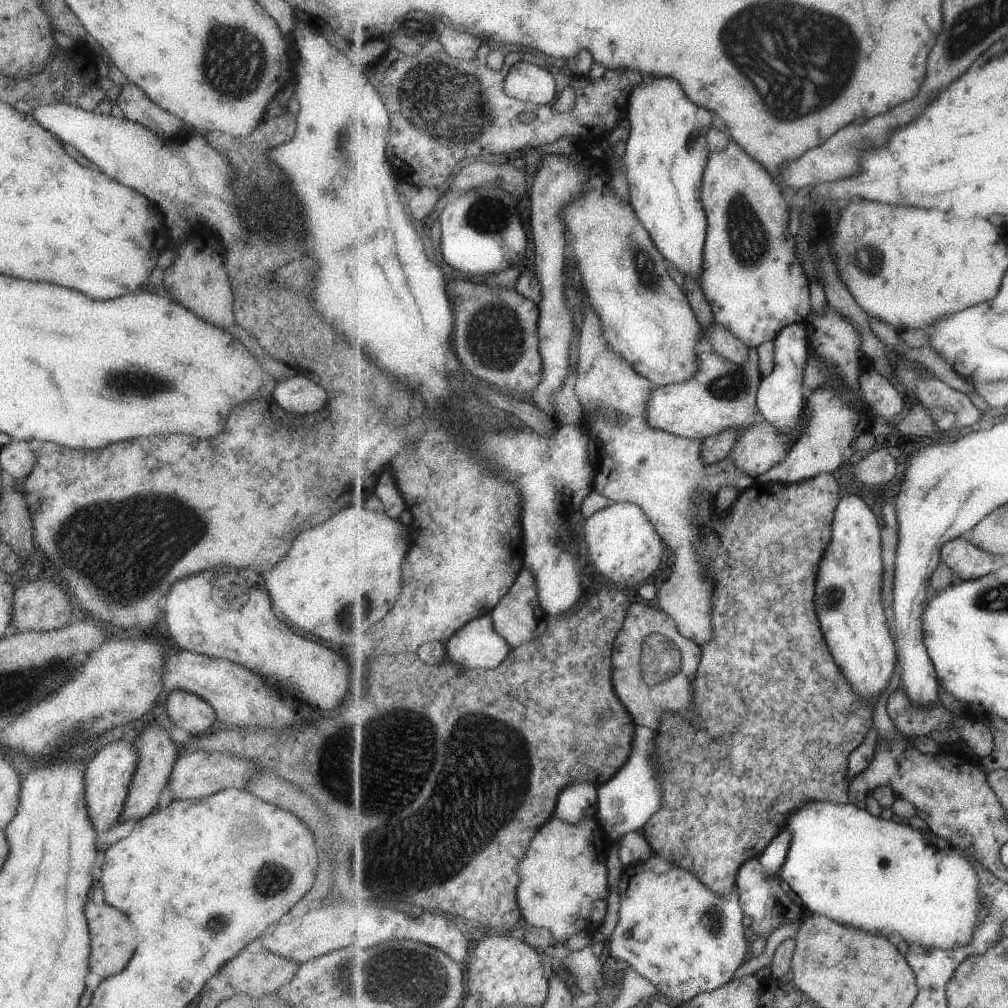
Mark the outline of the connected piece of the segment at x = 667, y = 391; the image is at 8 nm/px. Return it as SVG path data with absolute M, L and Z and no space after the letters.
M758 348L748 350L747 360L743 364L737 365L728 361L713 350L698 355L700 357L701 368L697 370L697 376L682 383L672 383L656 387L647 402L647 420L653 428L661 428L665 432L673 432L677 436L685 436L691 439L705 439L710 436L717 436L727 432L729 428L735 430L737 426L751 428L753 424L759 424L763 419L758 406L758 392L763 376L760 372L760 356Z

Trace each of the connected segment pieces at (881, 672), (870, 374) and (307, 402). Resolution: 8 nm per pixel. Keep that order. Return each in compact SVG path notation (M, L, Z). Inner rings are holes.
M845 496L837 507L832 528L833 542L825 552L825 564L821 564L821 576L817 576L817 614L821 616L821 626L825 628L829 646L833 648L833 656L839 668L847 676L849 684L853 685L853 690L863 700L875 700L876 704L879 694L885 690L895 673L899 659L898 648L895 646L896 640L891 636L885 618L885 608L881 602L883 600L881 592L885 588L881 524L863 498Z
M874 366L866 370L860 380L864 400L875 414L891 419L908 407L901 391L899 392L900 387L893 386L893 382L885 378Z
M291 376L277 381L271 397L283 410L291 414L319 412L328 401L323 388L307 380L305 376Z

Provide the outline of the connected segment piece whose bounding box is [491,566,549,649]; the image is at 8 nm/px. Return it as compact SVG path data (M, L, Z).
M524 566L516 583L511 590L501 599L501 602L492 610L491 616L494 622L495 632L501 634L512 648L527 644L545 634L548 627L548 613L542 607L537 592L537 576L529 566Z

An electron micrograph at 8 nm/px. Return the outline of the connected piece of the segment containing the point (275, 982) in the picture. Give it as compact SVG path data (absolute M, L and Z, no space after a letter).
M243 949L219 970L227 976L233 992L261 998L283 990L293 978L298 962L262 949L255 954Z

